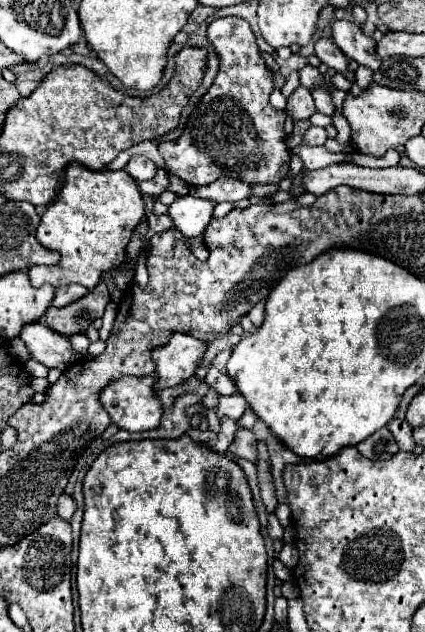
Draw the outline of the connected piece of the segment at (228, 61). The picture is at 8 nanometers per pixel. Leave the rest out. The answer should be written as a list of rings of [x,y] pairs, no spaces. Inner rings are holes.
[[[217,18],[209,24],[207,36],[221,58],[219,74],[209,92],[201,98],[195,112],[191,114],[181,138],[175,142],[161,142],[159,152],[165,158],[167,168],[173,170],[189,186],[205,186],[223,176],[239,178],[251,186],[279,184],[283,178],[289,176],[291,152],[285,146],[287,114],[285,110],[275,110],[269,102],[269,96],[275,90],[275,74],[267,68],[265,60],[261,58],[261,52],[255,44],[255,36],[243,18]]]

